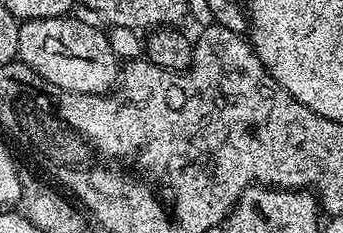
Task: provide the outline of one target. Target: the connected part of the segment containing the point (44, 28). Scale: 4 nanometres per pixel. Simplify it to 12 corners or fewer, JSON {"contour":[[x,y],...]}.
{"contour":[[74,17],[25,19],[17,59],[61,89],[106,95],[121,62]]}

